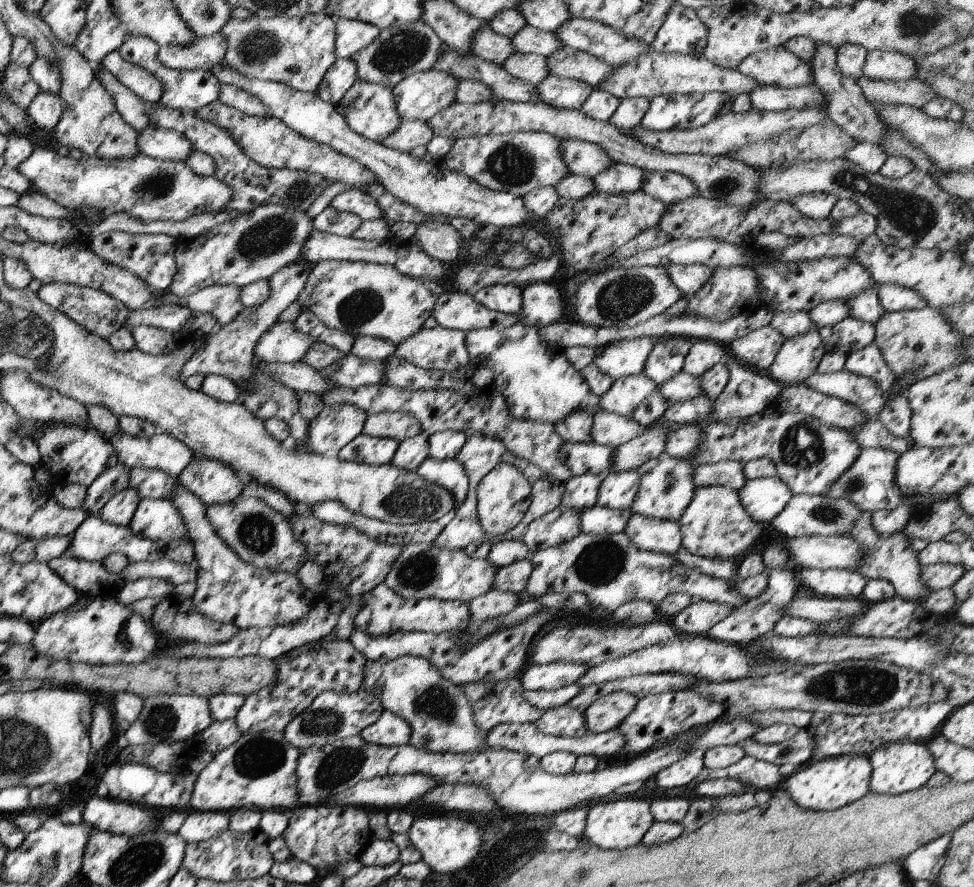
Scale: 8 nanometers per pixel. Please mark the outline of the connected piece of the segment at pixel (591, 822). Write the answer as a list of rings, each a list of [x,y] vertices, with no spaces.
[[[619,798],[609,802],[596,801],[588,808],[587,816],[585,816],[585,828],[581,834],[581,839],[599,848],[615,848],[615,850],[623,850],[627,846],[637,844],[642,840],[643,834],[649,830],[649,826],[653,824],[651,812],[649,812],[650,802],[645,800],[637,800],[637,798]]]

